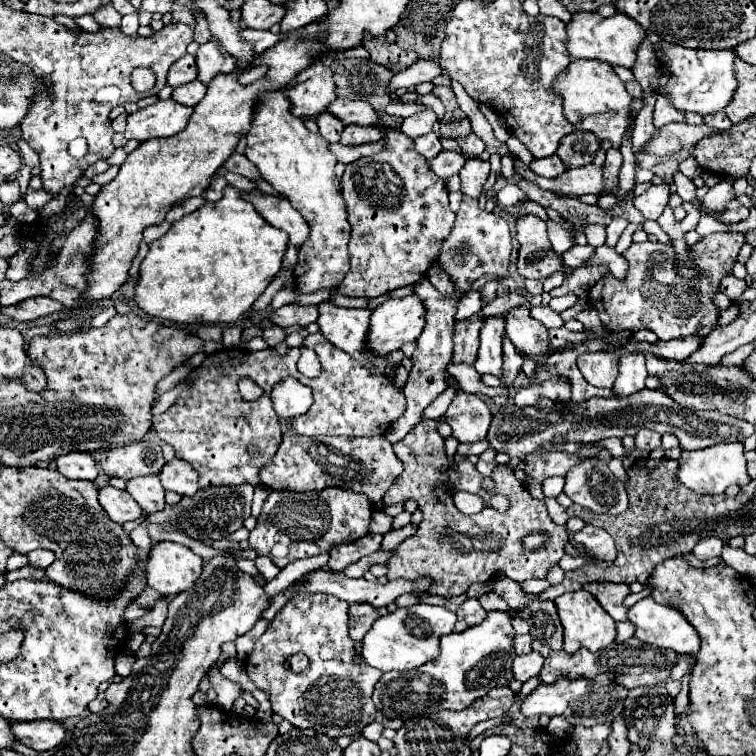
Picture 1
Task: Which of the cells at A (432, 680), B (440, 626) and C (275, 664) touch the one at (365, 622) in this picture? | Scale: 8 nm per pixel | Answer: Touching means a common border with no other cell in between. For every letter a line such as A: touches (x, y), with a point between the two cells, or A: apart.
A: apart
B: touches (369, 628)
C: touches (347, 625)

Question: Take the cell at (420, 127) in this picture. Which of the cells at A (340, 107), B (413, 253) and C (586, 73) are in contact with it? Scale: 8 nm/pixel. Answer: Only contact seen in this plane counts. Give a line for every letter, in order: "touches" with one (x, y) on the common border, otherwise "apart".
A: apart
B: touches (404, 133)
C: apart

